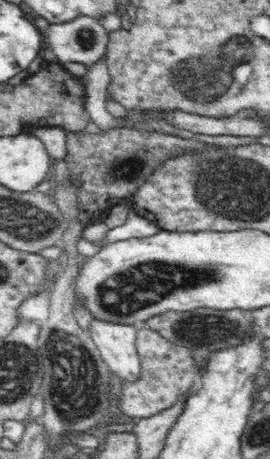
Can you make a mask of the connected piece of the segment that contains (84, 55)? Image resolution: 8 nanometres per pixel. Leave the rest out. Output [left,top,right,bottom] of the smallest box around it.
[49,16,110,67]

